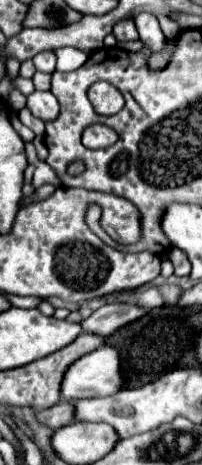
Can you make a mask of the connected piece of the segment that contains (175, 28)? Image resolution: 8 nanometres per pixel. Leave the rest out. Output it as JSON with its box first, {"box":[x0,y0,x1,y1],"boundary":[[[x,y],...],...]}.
{"box":[157,16,180,38],"boundary":[[[157,16],[159,25],[167,38],[174,38],[180,32],[178,24],[172,21],[168,16]]]}

